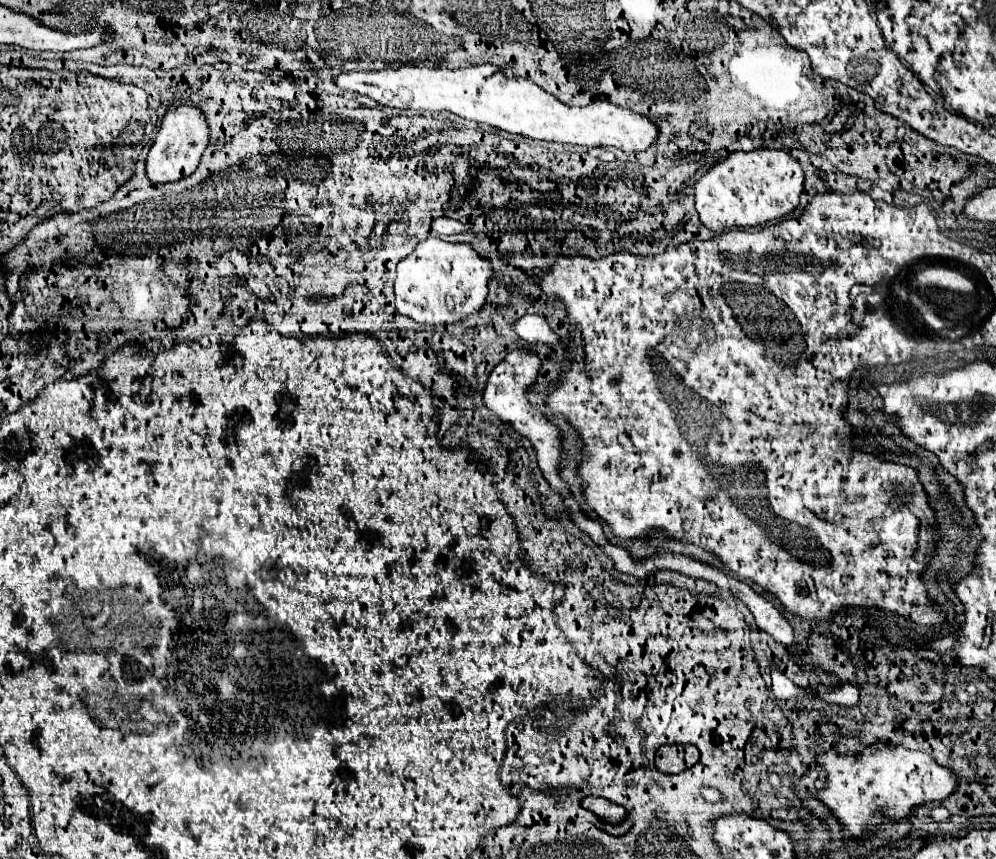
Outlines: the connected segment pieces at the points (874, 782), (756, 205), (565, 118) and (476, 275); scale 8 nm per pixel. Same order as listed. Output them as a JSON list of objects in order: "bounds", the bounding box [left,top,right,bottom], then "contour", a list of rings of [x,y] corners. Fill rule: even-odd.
[{"bounds":[813,741,959,843],"contour":[[[875,741],[873,745],[865,747],[863,753],[853,755],[853,753],[837,753],[837,751],[827,751],[815,757],[817,765],[821,765],[825,769],[825,787],[817,789],[813,793],[813,797],[821,803],[825,803],[831,813],[839,819],[839,823],[843,825],[843,843],[847,841],[863,841],[867,835],[875,835],[879,831],[881,823],[893,821],[899,823],[907,817],[911,817],[915,813],[915,807],[923,807],[929,803],[941,803],[943,799],[947,799],[949,795],[955,793],[957,785],[959,785],[959,777],[953,773],[953,769],[949,767],[941,767],[931,753],[927,751],[911,751],[905,747],[895,747],[889,749],[883,741]]]},{"bounds":[695,147,805,231],"contour":[[[763,147],[749,153],[735,151],[697,181],[695,207],[701,223],[711,231],[755,227],[793,213],[799,207],[803,181],[805,173],[801,165],[785,151]]]},{"bounds":[335,65,657,153],"contour":[[[473,65],[465,69],[427,69],[427,67],[401,67],[383,71],[353,71],[335,77],[341,89],[357,91],[375,99],[377,103],[393,109],[415,111],[451,111],[463,119],[493,125],[497,129],[519,133],[531,139],[571,143],[583,147],[611,145],[625,153],[645,151],[657,139],[657,127],[649,117],[631,113],[629,109],[595,101],[587,107],[569,107],[547,95],[533,81],[513,75],[509,69],[495,65]]]},{"bounds":[396,237,491,325],"contour":[[[429,237],[429,239],[421,241],[415,247],[415,251],[397,265],[396,274],[397,311],[423,325],[447,325],[447,323],[461,323],[469,315],[481,311],[481,307],[485,305],[485,299],[487,299],[487,291],[489,291],[487,281],[491,277],[491,263],[487,259],[481,259],[479,255],[475,255],[471,245],[445,243],[439,237]]]}]

